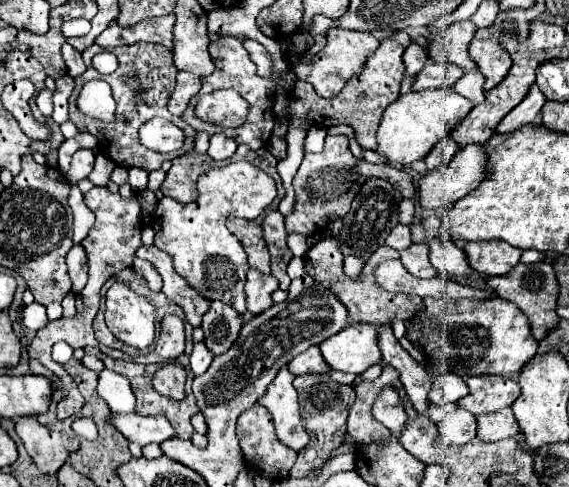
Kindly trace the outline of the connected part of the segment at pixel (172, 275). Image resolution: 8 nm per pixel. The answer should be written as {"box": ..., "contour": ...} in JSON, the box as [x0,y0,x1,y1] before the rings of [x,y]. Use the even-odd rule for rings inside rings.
{"box":[137,245,209,327],"contour":[[[141,245],[137,249],[137,257],[143,257],[147,261],[151,261],[157,271],[163,277],[163,293],[175,301],[183,311],[187,321],[193,327],[201,327],[201,317],[203,313],[209,309],[209,299],[205,299],[203,295],[199,295],[173,267],[173,259],[165,253],[159,251],[155,245]]]}

